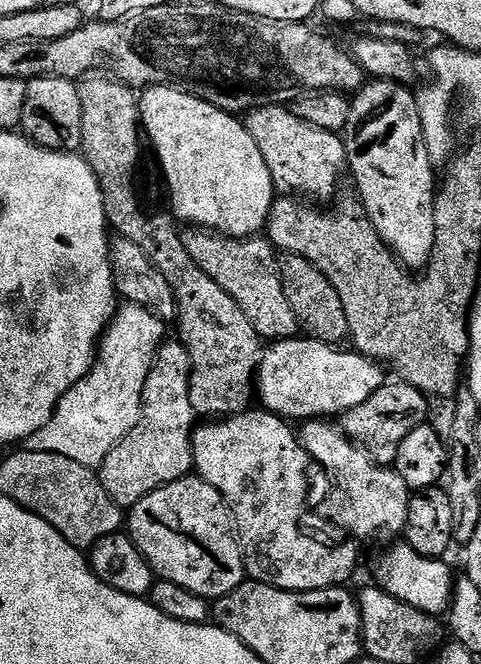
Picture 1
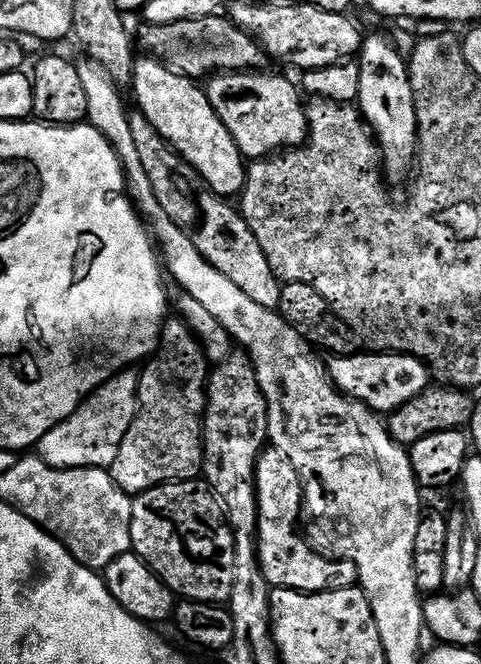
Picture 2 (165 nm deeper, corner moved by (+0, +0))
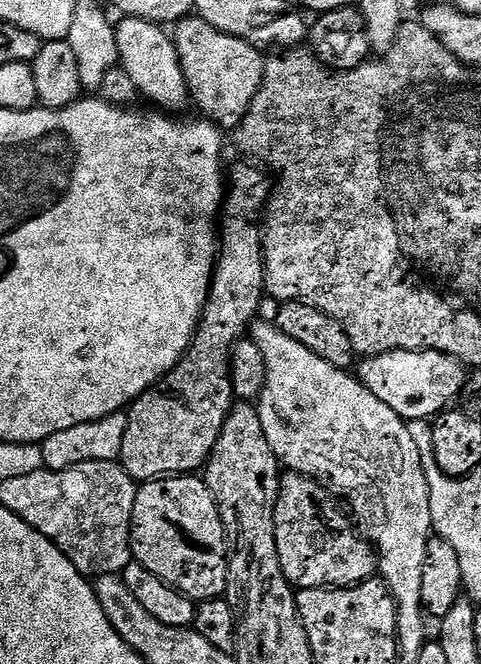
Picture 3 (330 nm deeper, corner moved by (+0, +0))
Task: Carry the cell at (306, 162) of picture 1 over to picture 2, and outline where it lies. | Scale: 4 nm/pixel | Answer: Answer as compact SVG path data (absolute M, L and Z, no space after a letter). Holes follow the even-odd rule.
M268 70L221 72L207 81L206 91L222 126L230 130L241 156L249 161L262 160L283 148L299 148L308 138L308 116L305 105L300 105L301 93L284 76L271 76Z

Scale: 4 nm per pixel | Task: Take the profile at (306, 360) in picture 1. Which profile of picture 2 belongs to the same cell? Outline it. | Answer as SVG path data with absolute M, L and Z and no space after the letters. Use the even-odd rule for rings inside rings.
M375 350L365 351L363 354L354 356L338 356L327 365L329 376L333 384L346 396L368 405L377 414L390 414L402 407L406 402L410 402L415 396L420 396L430 387L430 369L423 360L416 359L415 356L407 354L381 354Z

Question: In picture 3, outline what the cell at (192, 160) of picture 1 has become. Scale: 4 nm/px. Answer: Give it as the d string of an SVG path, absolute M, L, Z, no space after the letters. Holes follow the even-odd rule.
M123 17L116 24L119 67L124 68L126 74L130 74L130 79L134 82L134 86L138 86L145 101L153 100L160 107L157 109L176 114L179 108L190 104L190 97L186 78L182 74L182 66L178 62L175 39L164 32L167 31L159 24L151 24L150 21L142 18Z

